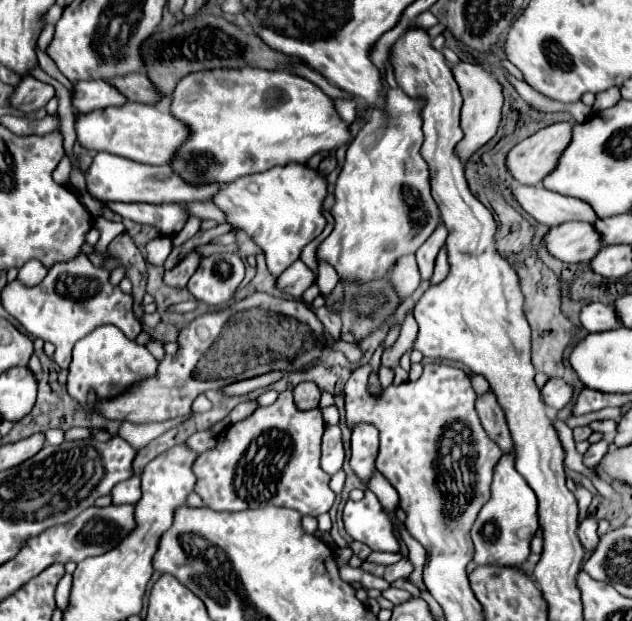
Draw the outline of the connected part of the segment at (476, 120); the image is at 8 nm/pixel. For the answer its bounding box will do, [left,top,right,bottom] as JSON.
[452,61,502,161]

